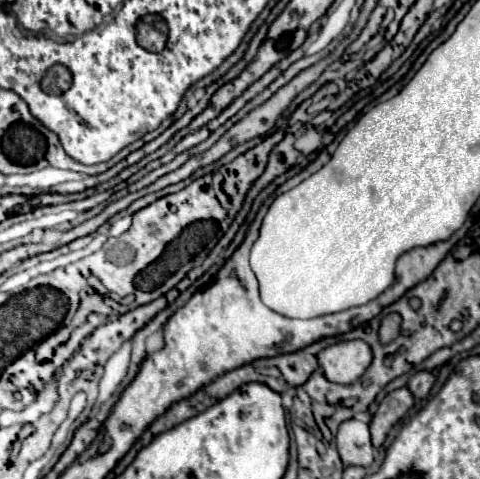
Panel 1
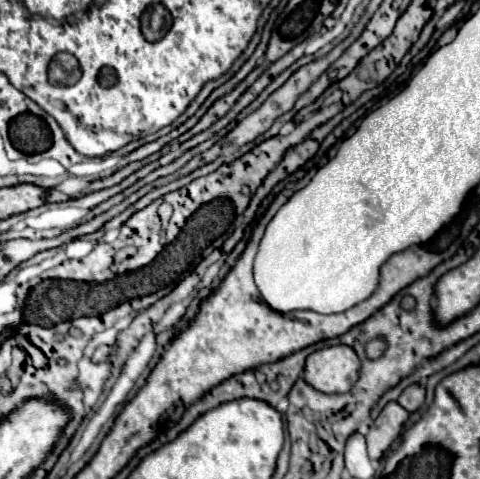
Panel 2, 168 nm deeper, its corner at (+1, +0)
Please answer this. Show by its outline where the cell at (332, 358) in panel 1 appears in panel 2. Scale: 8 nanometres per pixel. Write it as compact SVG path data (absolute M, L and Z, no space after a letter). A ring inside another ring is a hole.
M348 345L326 347L310 353L304 367L304 381L316 391L334 395L346 393L358 381L358 355Z

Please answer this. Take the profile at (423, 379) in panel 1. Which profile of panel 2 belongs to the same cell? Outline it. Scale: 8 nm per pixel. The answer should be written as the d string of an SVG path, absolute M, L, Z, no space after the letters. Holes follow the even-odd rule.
M410 385L410 387L406 387L404 393L398 397L398 403L400 403L406 411L414 413L414 411L420 409L420 405L424 403L424 389L422 389L420 385Z

